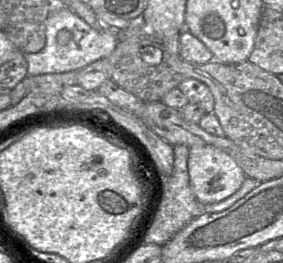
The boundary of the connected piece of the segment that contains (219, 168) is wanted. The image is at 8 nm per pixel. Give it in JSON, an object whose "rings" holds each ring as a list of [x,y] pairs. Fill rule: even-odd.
{"rings":[[[212,146],[189,148],[187,166],[190,187],[201,205],[230,197],[246,178],[230,155]]]}

